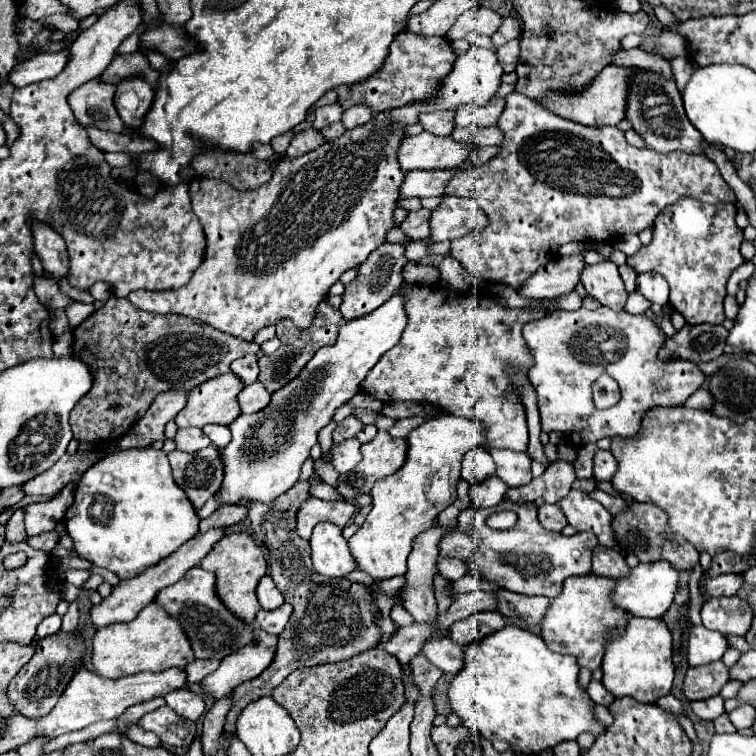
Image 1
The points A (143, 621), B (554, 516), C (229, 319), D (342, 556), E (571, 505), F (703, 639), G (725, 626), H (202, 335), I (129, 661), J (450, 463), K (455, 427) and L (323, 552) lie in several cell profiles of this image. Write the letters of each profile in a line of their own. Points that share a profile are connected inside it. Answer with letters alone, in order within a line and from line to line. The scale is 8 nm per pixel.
A I
B
C
D L
E
F
G
H
J K

